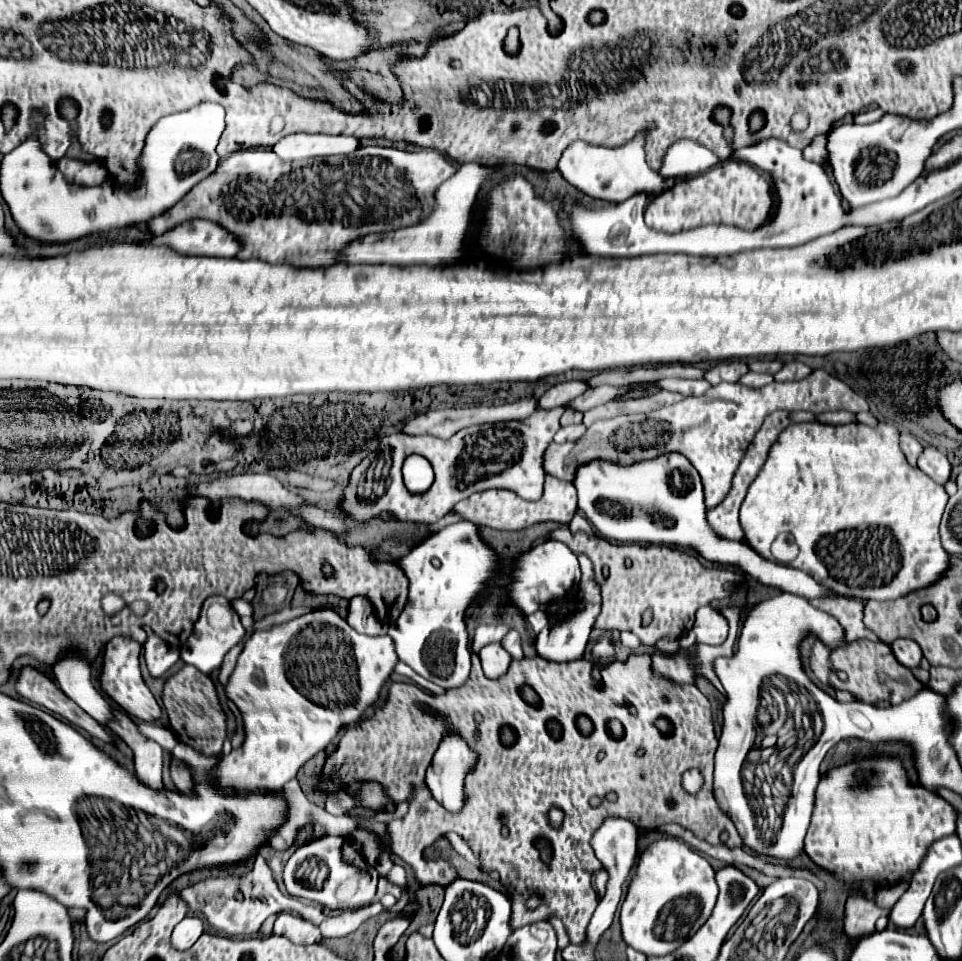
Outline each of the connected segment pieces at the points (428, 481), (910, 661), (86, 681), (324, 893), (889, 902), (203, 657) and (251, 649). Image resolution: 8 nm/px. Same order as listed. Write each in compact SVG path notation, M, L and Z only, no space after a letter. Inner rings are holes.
M409 455L407 461L403 463L405 485L415 495L425 493L433 485L433 477L435 475L433 475L433 469L431 469L429 461L423 459L421 455Z
M895 639L891 643L891 651L897 657L897 661L905 667L917 667L923 657L921 647L911 639Z
M67 655L59 659L57 665L53 665L53 673L57 677L61 691L69 699L73 699L95 721L107 725L107 721L113 717L111 715L113 703L105 701L93 687L87 661L83 661L79 655Z
M321 837L321 839L315 839L315 841L311 841L311 843L307 843L307 845L303 845L303 847L299 847L293 855L291 855L291 859L287 861L287 865L285 865L285 873L283 873L283 879L285 879L285 887L287 887L287 894L295 895L295 897L303 897L303 899L309 899L309 901L317 901L317 903L321 903L321 905L325 905L325 907L329 907L329 909L357 909L357 907L365 907L365 905L369 905L371 901L373 901L373 897L375 897L375 893L377 893L377 883L378 883L379 874L373 867L369 867L369 869L359 869L359 867L355 867L355 865L349 865L349 863L345 863L343 861L343 837ZM315 875L319 875L319 879L323 879L323 875L327 875L325 879L323 879L323 885L321 885L321 889L319 889L319 883L317 883L317 877Z
M899 883L899 885L895 885L895 887L879 887L879 889L877 889L877 899L875 899L875 903L877 903L879 907L891 909L905 891L907 891L907 883Z
M213 595L203 603L203 611L199 621L195 623L195 631L191 633L191 639L187 639L187 645L181 647L181 659L193 667L197 667L201 673L209 675L215 669L219 669L223 655L241 641L245 635L245 627L241 625L241 619L237 611L231 607L229 599L221 595Z
M315 609L287 623L273 625L267 631L255 631L245 643L225 685L227 699L241 711L245 741L221 759L221 767L215 771L217 781L241 791L255 791L255 787L281 789L287 781L295 779L297 771L315 753L323 751L335 739L343 725L359 721L365 709L377 701L397 661L395 647L387 635L361 635L335 609Z

